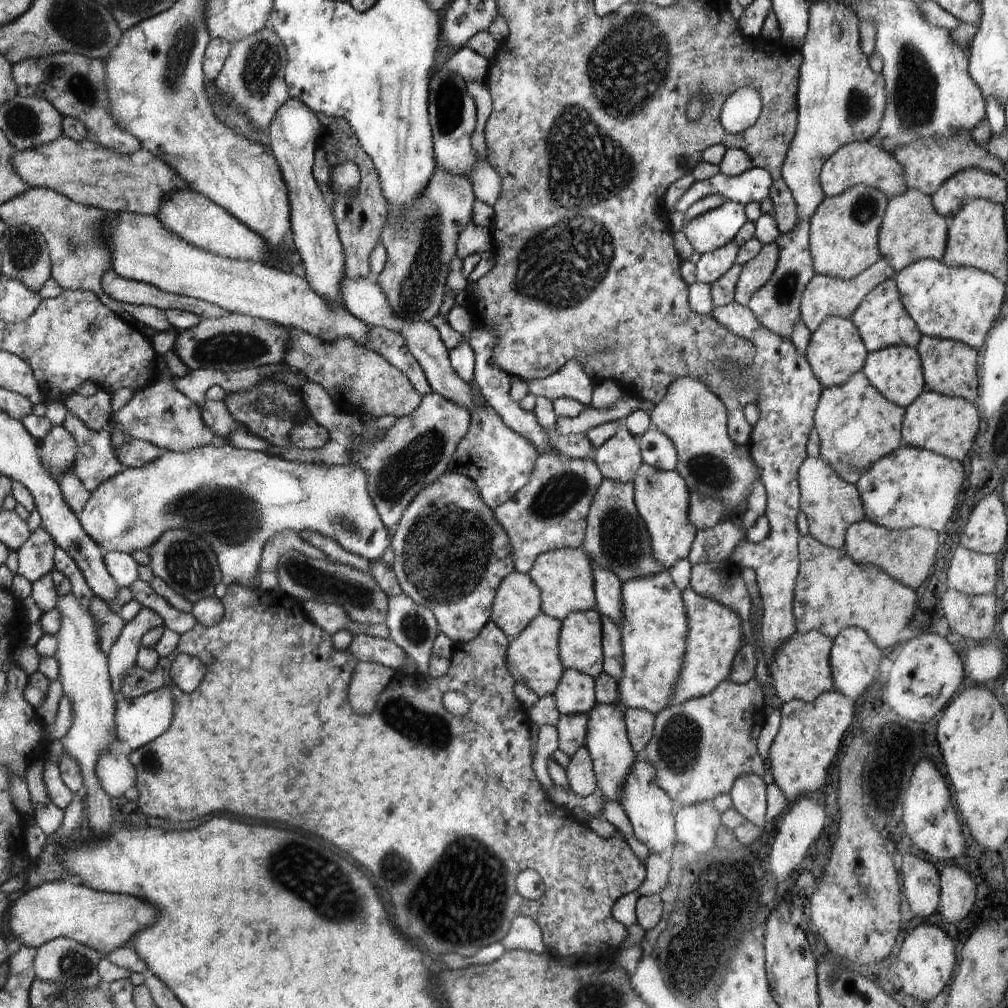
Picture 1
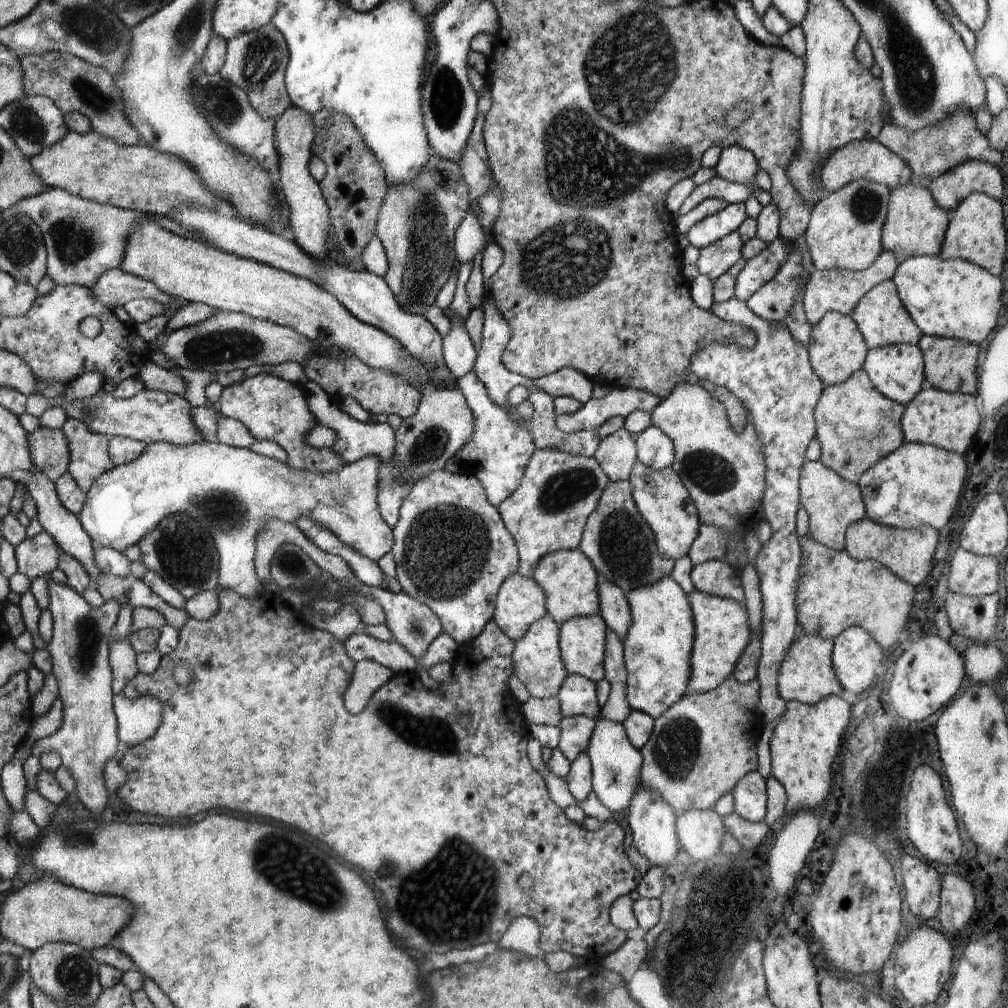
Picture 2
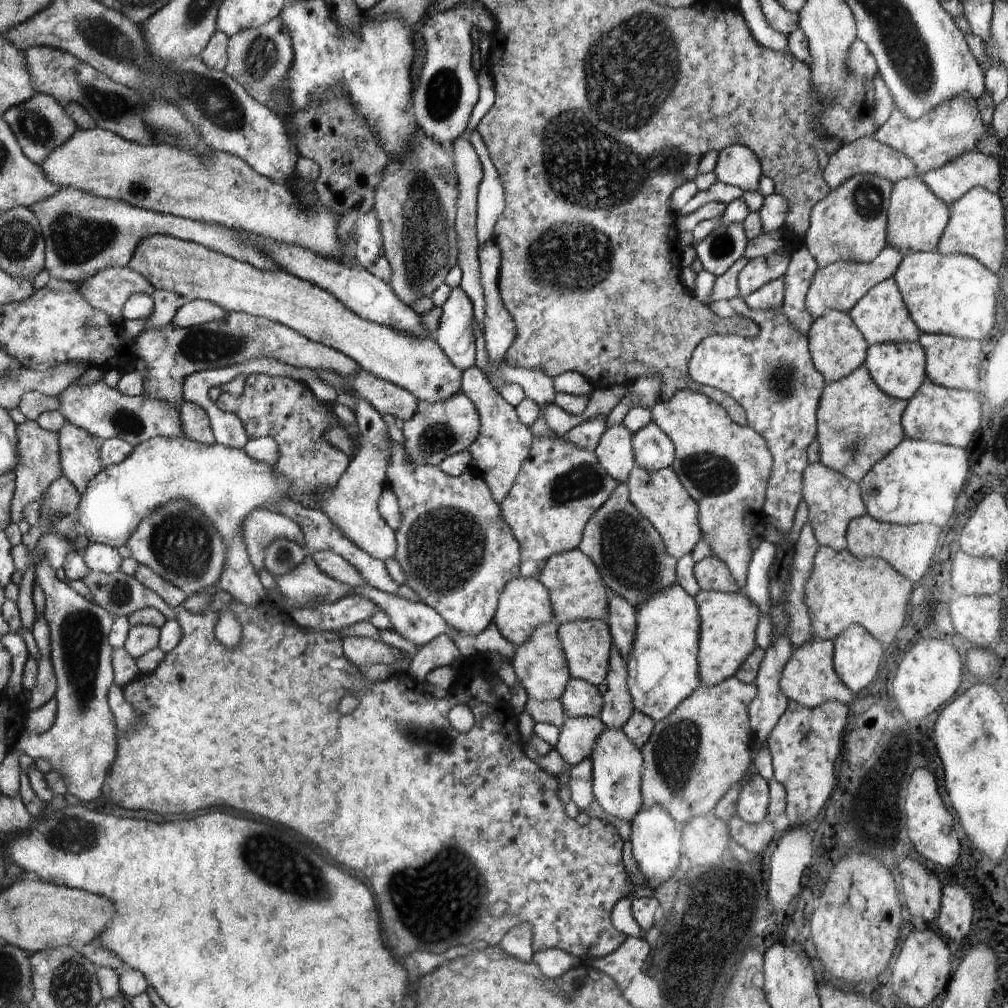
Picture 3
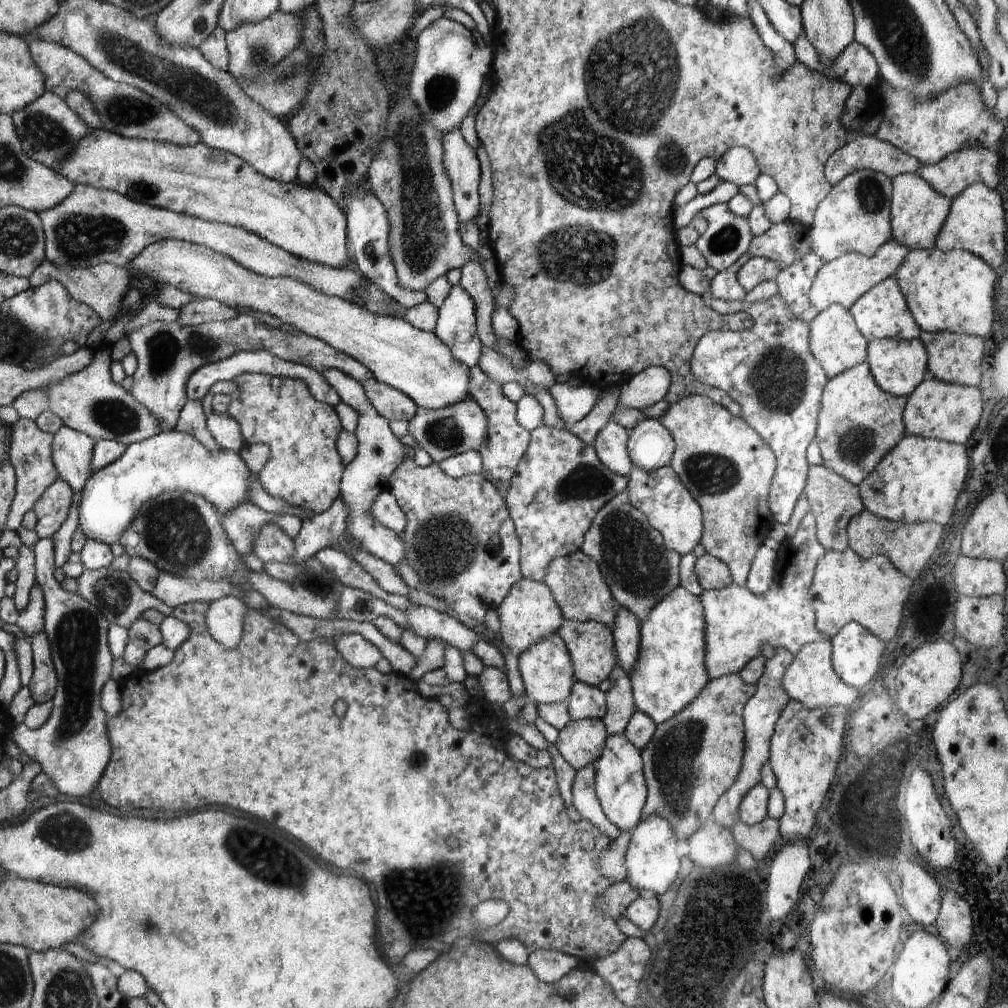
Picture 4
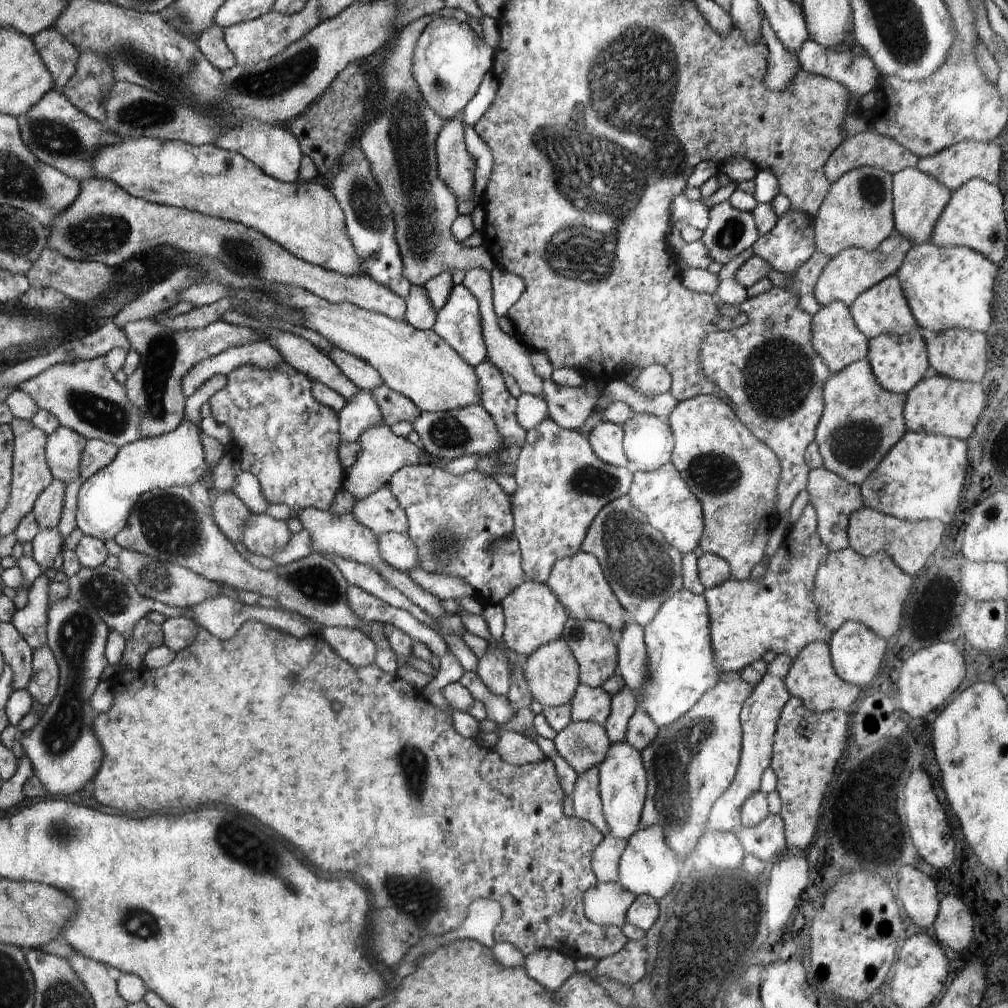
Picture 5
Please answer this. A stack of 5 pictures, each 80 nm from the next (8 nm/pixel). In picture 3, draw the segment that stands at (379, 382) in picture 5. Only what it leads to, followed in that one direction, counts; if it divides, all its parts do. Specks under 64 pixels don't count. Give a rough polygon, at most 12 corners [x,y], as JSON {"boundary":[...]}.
{"boundary":[[243,312],[135,341],[142,395],[184,402],[189,374],[260,357],[344,376],[340,351]]}

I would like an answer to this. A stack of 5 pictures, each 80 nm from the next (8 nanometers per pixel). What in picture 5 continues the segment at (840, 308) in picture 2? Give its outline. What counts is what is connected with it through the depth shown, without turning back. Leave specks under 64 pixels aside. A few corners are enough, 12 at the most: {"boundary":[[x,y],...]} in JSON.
{"boundary":[[894,230],[873,252],[846,248],[814,288],[821,306],[850,307],[897,275],[912,248]]}

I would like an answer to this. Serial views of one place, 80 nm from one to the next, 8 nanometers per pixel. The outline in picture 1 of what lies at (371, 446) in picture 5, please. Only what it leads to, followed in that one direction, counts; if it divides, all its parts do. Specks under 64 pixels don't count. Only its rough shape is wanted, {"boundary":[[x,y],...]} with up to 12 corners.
{"boundary":[[205,446],[125,468],[79,520],[105,551],[185,529],[221,582],[314,531],[380,560],[363,468]]}

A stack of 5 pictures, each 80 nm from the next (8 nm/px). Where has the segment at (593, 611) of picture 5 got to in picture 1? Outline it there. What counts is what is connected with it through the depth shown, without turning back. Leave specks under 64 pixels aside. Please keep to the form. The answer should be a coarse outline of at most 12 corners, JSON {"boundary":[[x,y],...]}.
{"boundary":[[582,547],[547,550],[528,574],[542,613],[561,621],[595,607]]}

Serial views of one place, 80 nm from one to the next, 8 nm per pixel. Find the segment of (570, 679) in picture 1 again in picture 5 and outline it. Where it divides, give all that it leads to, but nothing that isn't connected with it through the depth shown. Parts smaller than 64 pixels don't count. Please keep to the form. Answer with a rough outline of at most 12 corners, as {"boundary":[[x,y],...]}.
{"boundary":[[578,686],[573,721],[604,726],[611,696],[602,687]]}

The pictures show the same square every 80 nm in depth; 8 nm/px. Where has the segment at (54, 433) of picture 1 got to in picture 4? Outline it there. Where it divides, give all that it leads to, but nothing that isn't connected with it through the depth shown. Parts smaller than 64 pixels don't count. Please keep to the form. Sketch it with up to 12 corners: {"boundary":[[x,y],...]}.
{"boundary":[[22,417],[10,428],[16,498],[4,529],[16,531],[59,477],[53,434]]}

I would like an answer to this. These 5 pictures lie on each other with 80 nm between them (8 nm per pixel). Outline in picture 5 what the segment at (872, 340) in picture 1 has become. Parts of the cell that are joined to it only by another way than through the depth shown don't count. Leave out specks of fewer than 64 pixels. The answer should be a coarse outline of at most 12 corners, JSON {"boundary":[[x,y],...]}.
{"boundary":[[897,275],[849,308],[868,340],[918,327]]}

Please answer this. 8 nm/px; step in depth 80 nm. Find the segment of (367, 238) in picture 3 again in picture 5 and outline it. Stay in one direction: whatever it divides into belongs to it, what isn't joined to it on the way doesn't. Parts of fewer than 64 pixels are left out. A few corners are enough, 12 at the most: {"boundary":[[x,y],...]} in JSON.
{"boundary":[[362,148],[329,188],[369,278],[405,302],[394,212]]}

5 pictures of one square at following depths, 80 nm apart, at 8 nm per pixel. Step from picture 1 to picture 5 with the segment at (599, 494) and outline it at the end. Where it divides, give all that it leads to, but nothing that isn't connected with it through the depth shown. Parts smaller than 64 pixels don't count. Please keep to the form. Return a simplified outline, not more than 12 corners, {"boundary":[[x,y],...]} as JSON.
{"boundary":[[627,495],[581,550],[626,621],[648,626],[683,588],[683,555]]}

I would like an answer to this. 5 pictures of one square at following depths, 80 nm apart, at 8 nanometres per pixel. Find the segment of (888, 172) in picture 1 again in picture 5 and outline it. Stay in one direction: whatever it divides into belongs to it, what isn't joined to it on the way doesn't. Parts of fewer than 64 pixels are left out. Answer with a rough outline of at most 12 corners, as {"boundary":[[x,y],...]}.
{"boundary":[[871,130],[848,135],[824,172],[832,184],[860,166],[894,175],[919,158]]}

